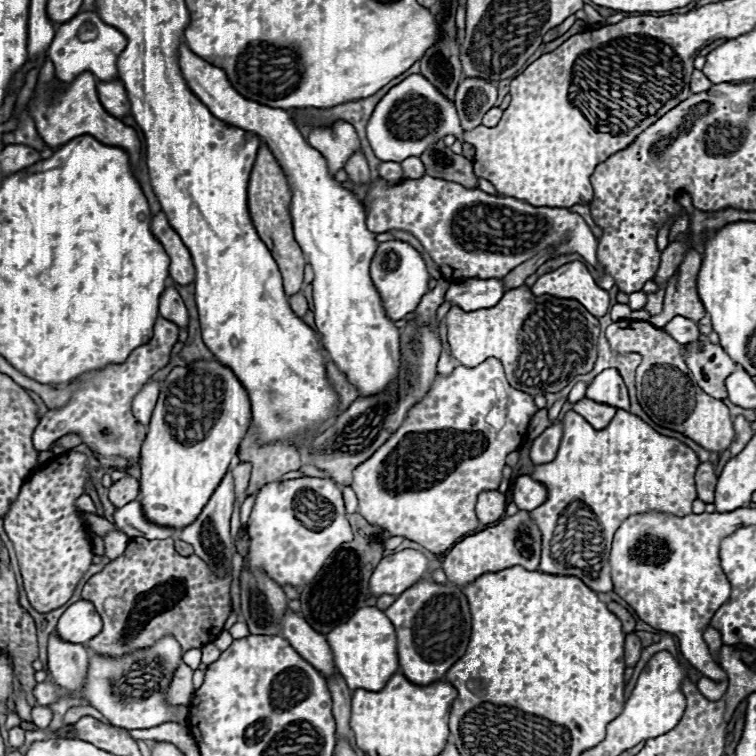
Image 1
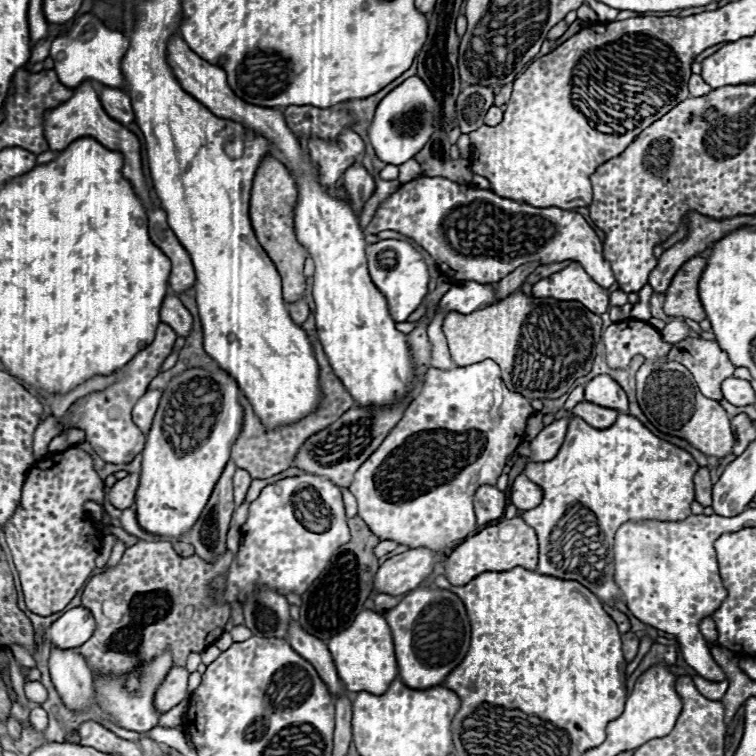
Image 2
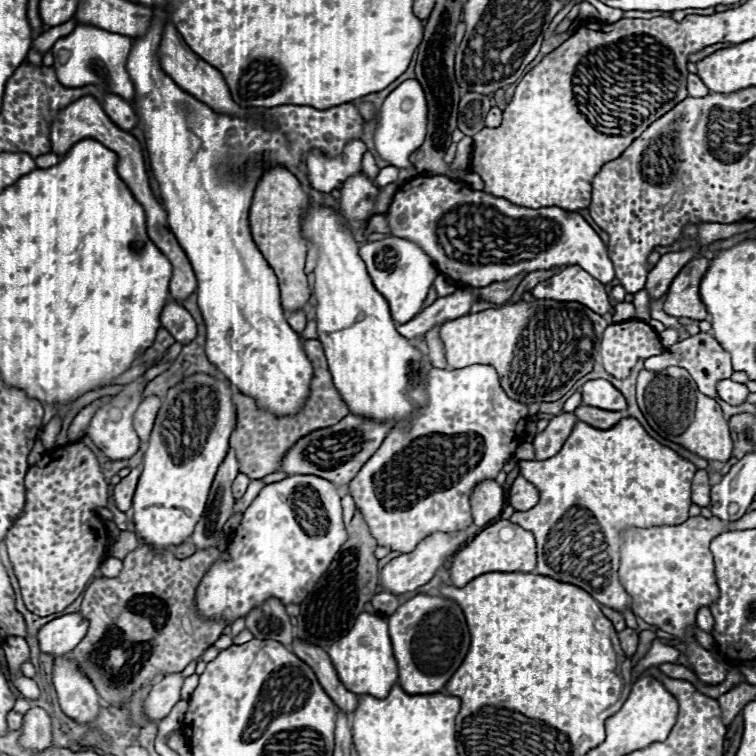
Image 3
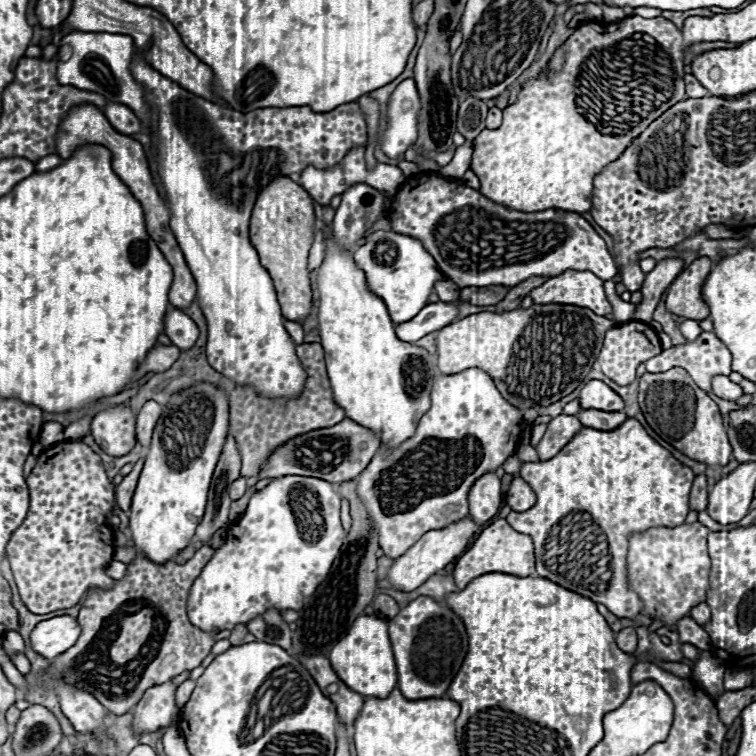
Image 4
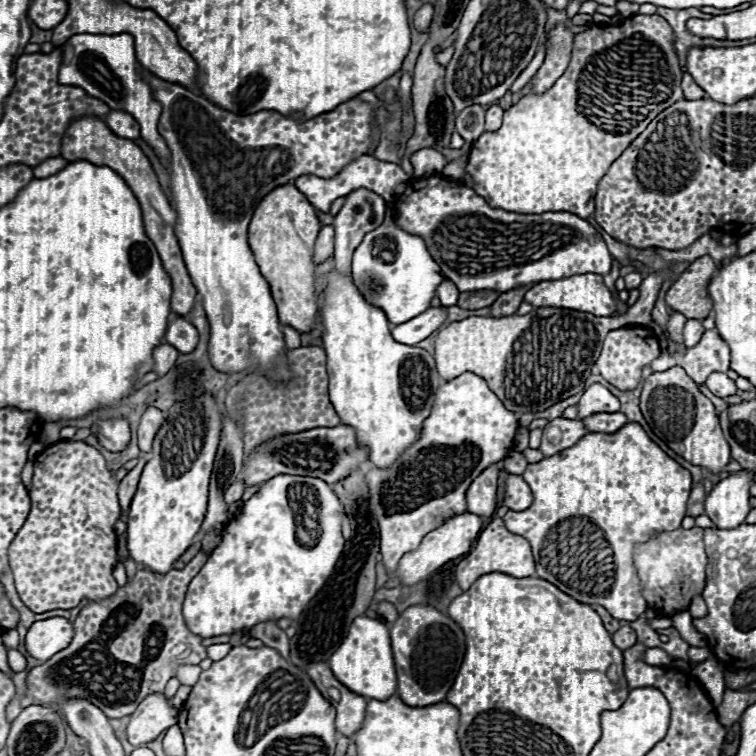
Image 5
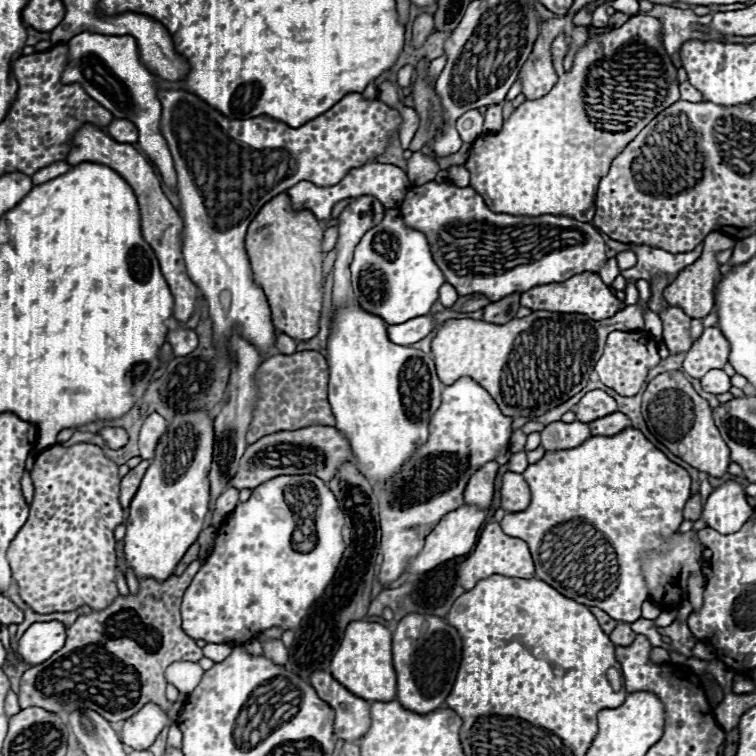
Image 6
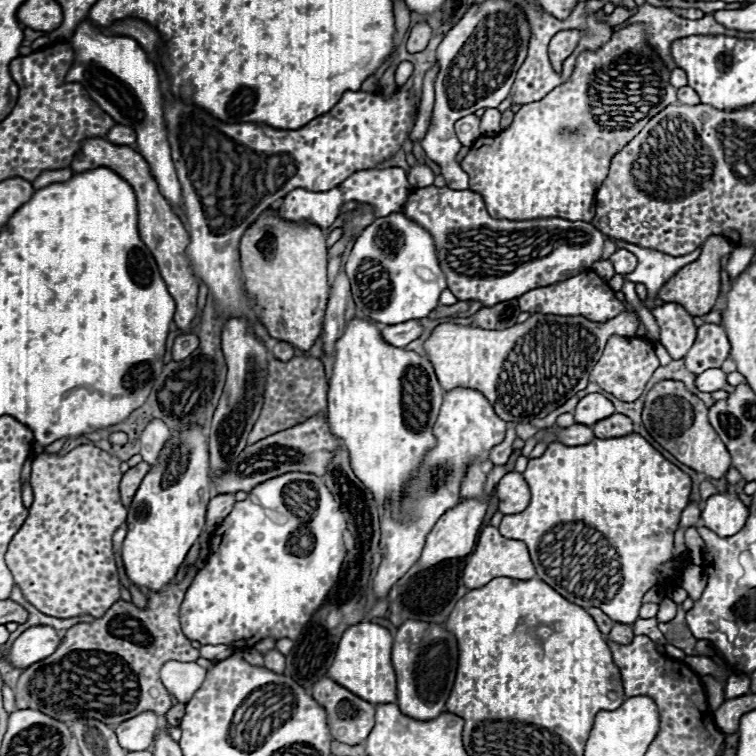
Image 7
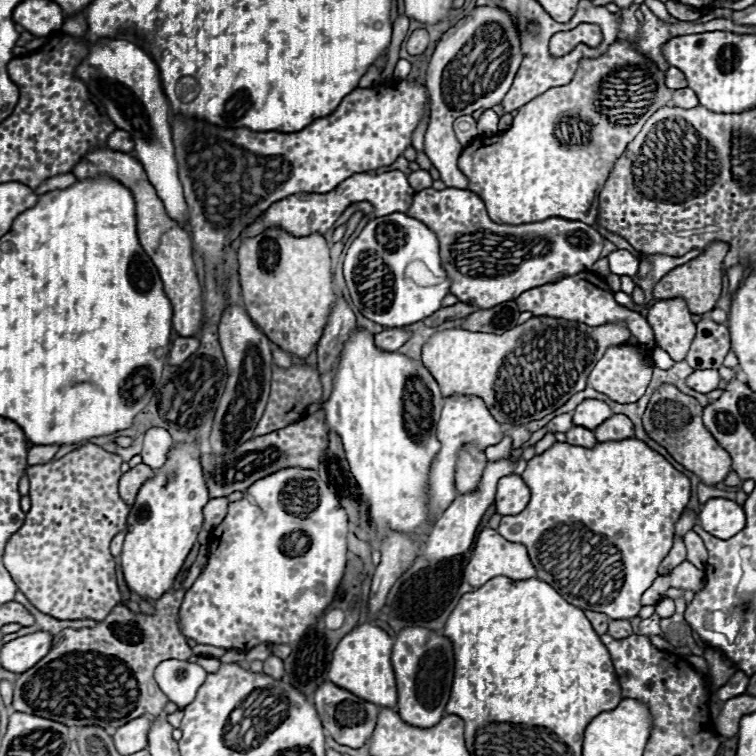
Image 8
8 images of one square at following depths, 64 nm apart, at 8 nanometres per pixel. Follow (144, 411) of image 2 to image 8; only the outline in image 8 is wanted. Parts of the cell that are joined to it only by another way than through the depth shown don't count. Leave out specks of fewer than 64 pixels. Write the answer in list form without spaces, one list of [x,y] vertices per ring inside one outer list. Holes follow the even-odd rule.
[[[150,428],[144,434],[144,448],[140,452],[144,464],[150,468],[160,468],[166,462],[166,454],[172,446],[172,438],[166,428]]]

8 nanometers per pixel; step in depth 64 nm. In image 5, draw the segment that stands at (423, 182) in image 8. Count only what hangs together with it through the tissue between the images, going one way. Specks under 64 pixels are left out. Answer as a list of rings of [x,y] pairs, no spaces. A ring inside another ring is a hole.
[[[424,148],[420,152],[414,152],[410,158],[414,166],[414,178],[428,178],[434,174],[440,174],[446,166],[446,156],[434,148]]]

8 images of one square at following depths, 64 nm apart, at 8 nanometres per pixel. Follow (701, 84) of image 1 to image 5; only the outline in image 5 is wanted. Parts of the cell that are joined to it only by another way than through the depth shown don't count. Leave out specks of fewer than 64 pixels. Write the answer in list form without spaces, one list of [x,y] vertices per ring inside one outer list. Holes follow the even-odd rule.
[[[688,72],[682,78],[682,90],[684,90],[684,98],[686,100],[700,100],[706,98],[706,92],[692,80],[692,76],[688,76]]]

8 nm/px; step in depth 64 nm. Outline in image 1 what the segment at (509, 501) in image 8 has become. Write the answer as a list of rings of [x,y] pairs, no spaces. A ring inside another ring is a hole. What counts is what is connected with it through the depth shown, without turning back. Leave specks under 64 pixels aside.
[[[520,476],[514,482],[512,498],[520,510],[534,510],[544,504],[544,500],[548,498],[548,490],[538,480],[530,476]]]

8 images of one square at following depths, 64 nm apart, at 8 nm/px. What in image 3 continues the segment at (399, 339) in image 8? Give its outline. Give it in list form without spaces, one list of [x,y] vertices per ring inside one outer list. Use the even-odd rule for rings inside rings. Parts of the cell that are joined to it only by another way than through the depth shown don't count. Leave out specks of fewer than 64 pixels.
[[[462,286],[454,294],[448,294],[448,296],[438,298],[432,306],[424,308],[422,314],[418,314],[416,318],[412,318],[410,322],[398,324],[396,330],[404,338],[422,336],[422,334],[426,334],[436,324],[444,324],[446,320],[466,316],[470,312],[472,304],[476,304],[478,300],[480,298],[478,298],[478,294],[474,294],[474,288],[472,286]]]

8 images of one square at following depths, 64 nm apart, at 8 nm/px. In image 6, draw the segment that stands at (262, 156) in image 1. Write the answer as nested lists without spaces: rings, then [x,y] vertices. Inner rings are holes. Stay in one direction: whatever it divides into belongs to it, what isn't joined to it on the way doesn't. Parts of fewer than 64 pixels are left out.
[[[282,192],[280,196],[274,196],[260,208],[256,218],[248,226],[246,234],[246,252],[250,258],[250,266],[254,272],[254,280],[264,288],[270,310],[272,310],[272,322],[276,332],[286,332],[288,336],[300,340],[310,340],[318,334],[318,320],[322,310],[322,226],[308,210],[292,208],[292,200],[288,192]]]

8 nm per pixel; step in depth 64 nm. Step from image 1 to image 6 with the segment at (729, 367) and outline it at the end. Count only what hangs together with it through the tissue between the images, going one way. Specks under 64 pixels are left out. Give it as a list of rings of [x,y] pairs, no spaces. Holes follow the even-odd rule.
[[[718,326],[704,328],[702,336],[692,344],[692,348],[686,352],[684,358],[684,372],[696,380],[704,376],[704,372],[710,372],[712,368],[724,368],[728,362],[730,344],[722,336]]]

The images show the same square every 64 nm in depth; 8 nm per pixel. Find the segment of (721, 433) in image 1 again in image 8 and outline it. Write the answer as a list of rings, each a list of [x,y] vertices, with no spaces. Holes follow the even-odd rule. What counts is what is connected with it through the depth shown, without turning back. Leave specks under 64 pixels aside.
[[[694,400],[694,408],[690,412],[690,422],[682,428],[682,430],[674,430],[674,432],[664,432],[660,434],[660,438],[654,438],[658,444],[662,444],[672,456],[676,462],[680,462],[684,468],[688,468],[690,472],[694,472],[696,476],[702,478],[704,484],[718,484],[726,478],[726,474],[730,472],[730,456],[728,452],[724,452],[724,448],[720,448],[720,444],[716,444],[716,438],[708,432],[708,428],[704,428],[704,422],[702,422],[702,412],[704,408]]]

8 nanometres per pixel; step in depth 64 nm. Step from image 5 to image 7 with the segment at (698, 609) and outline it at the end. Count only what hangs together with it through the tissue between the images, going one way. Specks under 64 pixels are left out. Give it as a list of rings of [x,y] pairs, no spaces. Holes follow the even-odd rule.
[[[688,566],[688,568],[682,572],[678,584],[680,584],[680,588],[684,588],[684,590],[690,594],[690,598],[696,602],[696,600],[702,596],[704,588],[706,588],[706,576],[704,576],[704,572],[702,572],[700,566]]]

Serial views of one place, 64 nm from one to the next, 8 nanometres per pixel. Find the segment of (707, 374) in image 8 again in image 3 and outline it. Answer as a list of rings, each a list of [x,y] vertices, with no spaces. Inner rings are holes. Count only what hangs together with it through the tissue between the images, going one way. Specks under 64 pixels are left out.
[[[730,378],[720,380],[718,386],[716,386],[716,390],[718,390],[718,396],[720,396],[724,402],[732,404],[732,406],[744,404],[744,402],[748,400],[748,396],[750,396],[750,390],[748,390],[744,384],[734,382],[734,380],[730,380]]]

